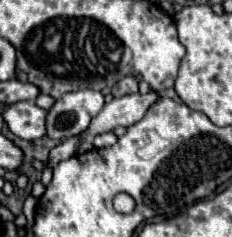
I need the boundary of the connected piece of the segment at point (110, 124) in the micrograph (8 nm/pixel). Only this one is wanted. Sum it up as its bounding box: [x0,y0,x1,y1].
[80,92,158,138]

